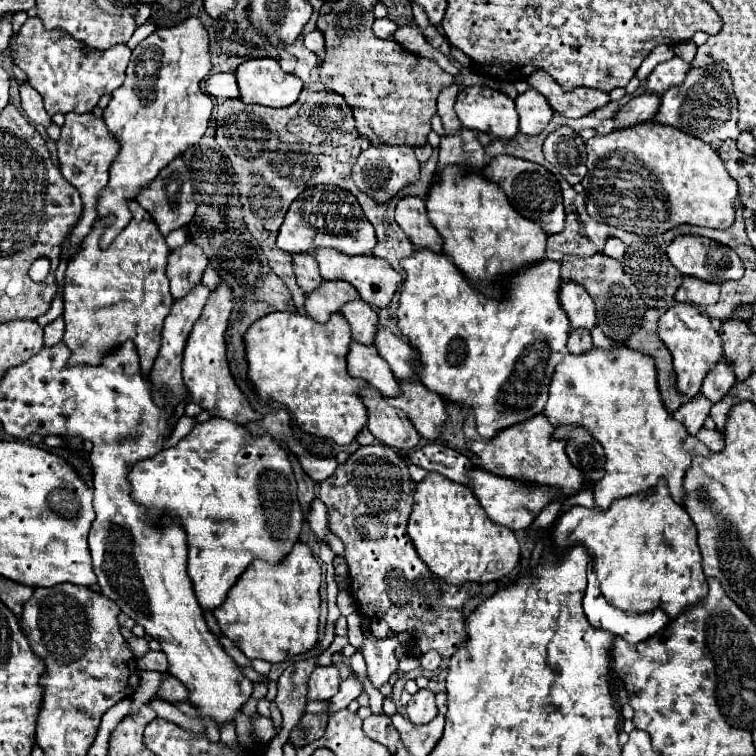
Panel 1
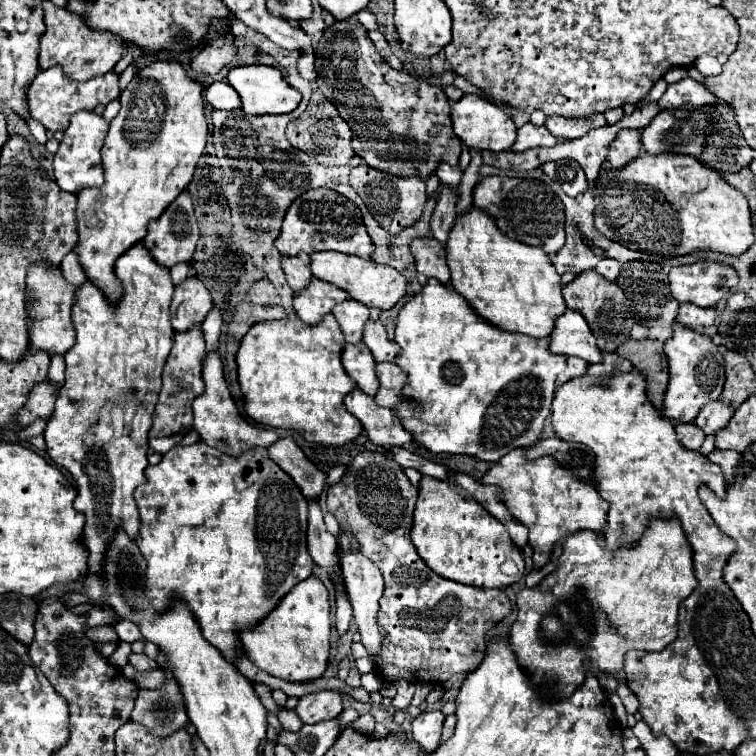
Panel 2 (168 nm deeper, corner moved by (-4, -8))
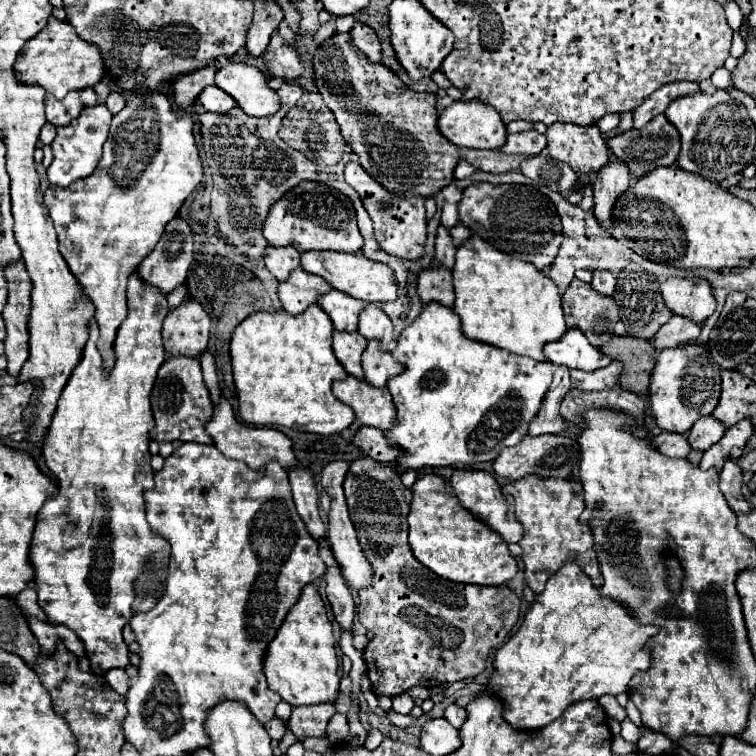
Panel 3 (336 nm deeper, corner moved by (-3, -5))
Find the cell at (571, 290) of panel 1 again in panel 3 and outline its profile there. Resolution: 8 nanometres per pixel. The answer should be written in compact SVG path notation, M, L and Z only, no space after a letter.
M568 329L560 341L544 345L544 355L556 365L566 365L568 369L582 371L594 371L610 363L610 359L600 353L600 349L590 345L590 341L578 329Z

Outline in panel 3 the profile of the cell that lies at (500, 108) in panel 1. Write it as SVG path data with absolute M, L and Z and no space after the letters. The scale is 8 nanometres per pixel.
M454 101L440 113L438 127L440 127L440 133L458 147L500 149L506 141L506 125L500 113L496 113L492 105L484 105L480 101Z

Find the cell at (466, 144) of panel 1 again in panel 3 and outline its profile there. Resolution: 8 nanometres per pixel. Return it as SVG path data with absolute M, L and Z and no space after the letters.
M440 225L438 233L436 233L436 261L446 265L448 269L452 269L454 253L456 253L456 247L452 243L452 235L444 225Z

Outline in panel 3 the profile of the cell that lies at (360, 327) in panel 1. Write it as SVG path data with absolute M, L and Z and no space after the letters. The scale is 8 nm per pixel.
M334 289L326 295L322 295L318 305L330 315L330 319L338 331L352 333L358 329L358 315L360 315L360 309L364 307L364 303L360 299L348 297L346 293Z

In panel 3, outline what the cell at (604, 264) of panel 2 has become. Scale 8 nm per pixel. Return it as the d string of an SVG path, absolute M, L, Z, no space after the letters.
M596 269L590 285L592 285L598 293L612 295L612 293L614 293L614 287L616 287L616 277L614 277L610 271L606 271L606 269Z

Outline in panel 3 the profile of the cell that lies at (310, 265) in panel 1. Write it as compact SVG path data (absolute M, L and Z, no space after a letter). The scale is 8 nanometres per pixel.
M268 247L264 261L268 271L278 281L284 281L292 269L300 267L300 251L294 247Z

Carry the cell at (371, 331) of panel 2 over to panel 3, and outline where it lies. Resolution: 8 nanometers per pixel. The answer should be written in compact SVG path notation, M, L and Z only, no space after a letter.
M368 303L362 313L360 313L360 323L358 331L368 339L368 341L380 341L380 347L384 351L390 349L392 343L392 321L390 317L380 309L376 303Z

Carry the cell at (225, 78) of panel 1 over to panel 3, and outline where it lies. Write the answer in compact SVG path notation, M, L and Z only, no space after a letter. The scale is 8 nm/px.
M216 85L204 89L198 95L198 101L202 103L202 107L206 111L214 111L214 113L226 113L232 107L236 107L236 101L228 93L224 93L220 87L216 87Z

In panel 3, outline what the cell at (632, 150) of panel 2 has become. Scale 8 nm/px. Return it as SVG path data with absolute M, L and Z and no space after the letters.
M610 157L608 165L598 173L596 181L592 183L594 191L594 215L598 221L602 221L602 227L610 227L612 207L620 193L624 193L630 185L632 173L628 173L628 165L624 161L616 161L616 157Z

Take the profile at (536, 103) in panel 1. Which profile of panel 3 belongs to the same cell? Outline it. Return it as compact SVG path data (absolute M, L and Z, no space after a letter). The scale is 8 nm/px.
M530 129L530 131L508 135L508 139L500 151L508 153L508 155L538 155L544 149L546 149L546 135Z

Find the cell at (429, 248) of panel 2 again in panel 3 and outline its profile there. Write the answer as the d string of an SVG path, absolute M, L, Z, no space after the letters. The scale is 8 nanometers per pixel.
M428 267L418 273L418 295L422 303L440 301L442 305L454 303L454 289L452 289L452 273L450 269Z

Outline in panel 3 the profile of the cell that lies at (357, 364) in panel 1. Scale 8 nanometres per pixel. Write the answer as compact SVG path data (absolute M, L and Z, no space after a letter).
M334 331L334 343L332 343L334 355L344 365L344 369L356 379L364 379L360 357L366 349L366 343L368 343L366 337L362 337L358 331L354 331L354 333Z

